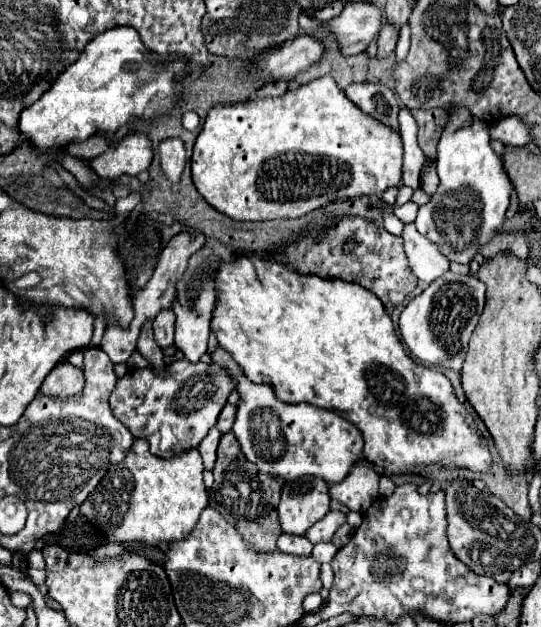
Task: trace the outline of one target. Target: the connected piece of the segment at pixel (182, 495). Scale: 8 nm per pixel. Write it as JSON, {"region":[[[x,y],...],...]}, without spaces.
{"region":[[[134,439],[126,457],[106,471],[104,479],[96,485],[96,489],[80,505],[80,515],[92,521],[102,531],[104,539],[112,543],[144,541],[150,545],[158,545],[162,541],[166,543],[180,541],[192,531],[202,509],[208,505],[208,493],[202,481],[202,469],[204,465],[202,465],[202,457],[198,449],[188,449],[172,459],[160,459],[148,451],[146,439]]]}

